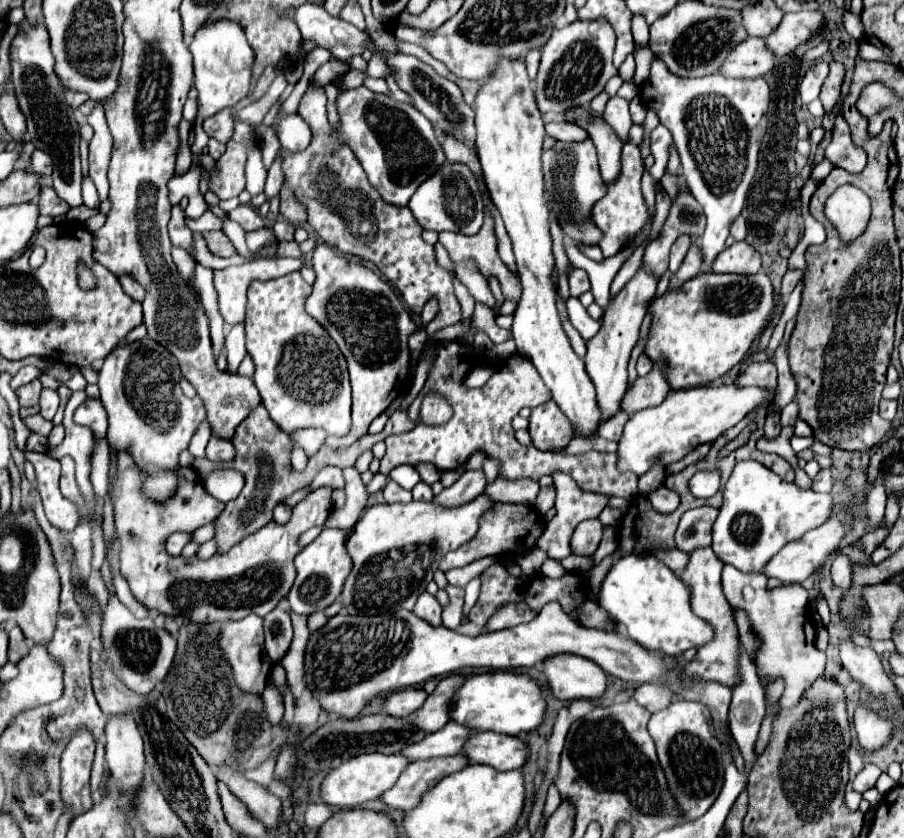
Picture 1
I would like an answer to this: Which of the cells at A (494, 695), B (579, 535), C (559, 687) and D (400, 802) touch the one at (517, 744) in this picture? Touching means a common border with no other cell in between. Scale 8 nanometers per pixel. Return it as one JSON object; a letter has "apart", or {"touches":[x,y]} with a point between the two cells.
{"A":{"touches":[500,733]},"B":"apart","C":"apart","D":{"touches":[466,757]}}

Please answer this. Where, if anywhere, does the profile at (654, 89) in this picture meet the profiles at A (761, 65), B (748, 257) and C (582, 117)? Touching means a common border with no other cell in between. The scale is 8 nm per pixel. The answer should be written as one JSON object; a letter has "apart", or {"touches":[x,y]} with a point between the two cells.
{"A":{"touches":[740,78]},"B":{"touches":[715,259]},"C":"apart"}

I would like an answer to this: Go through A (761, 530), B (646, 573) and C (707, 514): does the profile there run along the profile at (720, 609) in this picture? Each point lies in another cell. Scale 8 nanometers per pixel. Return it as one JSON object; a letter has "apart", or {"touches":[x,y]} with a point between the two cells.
{"A":{"touches":[717,555]},"B":{"touches":[696,614]},"C":{"touches":[699,548]}}

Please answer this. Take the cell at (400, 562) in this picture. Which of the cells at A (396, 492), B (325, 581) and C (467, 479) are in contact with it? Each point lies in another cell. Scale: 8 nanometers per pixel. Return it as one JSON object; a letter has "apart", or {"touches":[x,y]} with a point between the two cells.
{"A":{"touches":[396,502]},"B":{"touches":[350,565]},"C":{"touches":[455,505]}}

